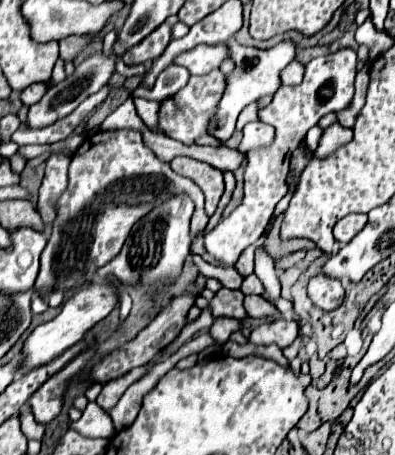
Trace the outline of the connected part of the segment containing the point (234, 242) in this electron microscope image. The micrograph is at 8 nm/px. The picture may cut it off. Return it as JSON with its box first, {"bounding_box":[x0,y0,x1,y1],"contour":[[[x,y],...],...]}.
{"bounding_box":[206,48,356,266],"contour":[[[344,48],[336,54],[328,54],[324,58],[312,58],[306,64],[304,80],[298,86],[280,86],[274,94],[274,100],[258,112],[258,120],[270,124],[274,128],[274,140],[270,146],[248,150],[246,154],[246,170],[244,170],[244,198],[230,216],[222,218],[218,226],[206,232],[206,250],[220,260],[224,266],[234,266],[242,250],[254,244],[270,216],[272,206],[280,202],[286,194],[286,172],[290,164],[292,152],[302,144],[306,132],[318,124],[318,120],[330,112],[342,110],[350,104],[354,94],[354,76],[356,76],[356,52]]]}

